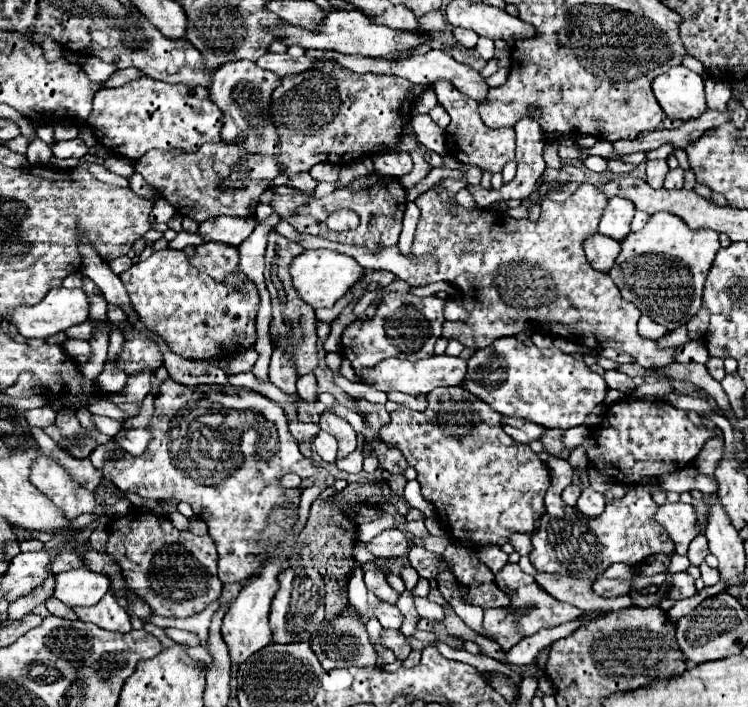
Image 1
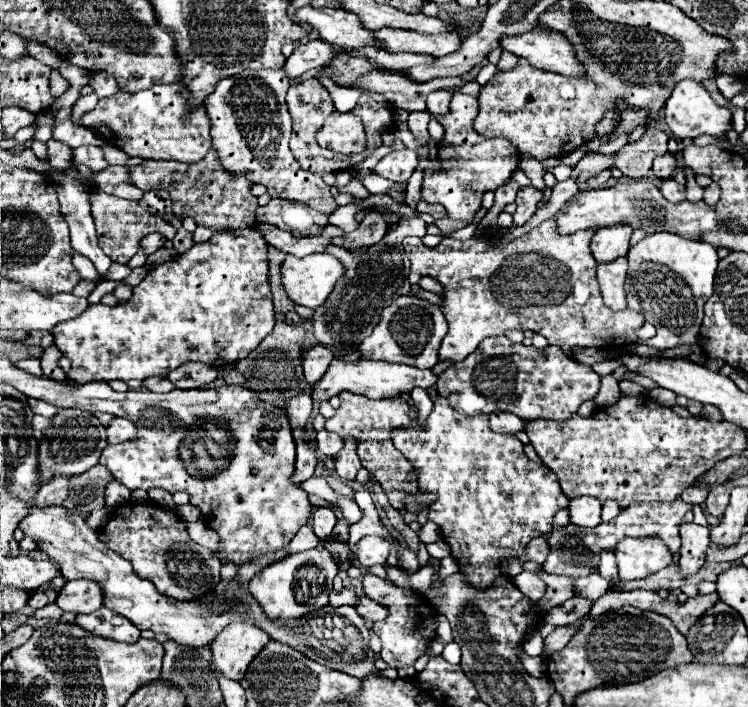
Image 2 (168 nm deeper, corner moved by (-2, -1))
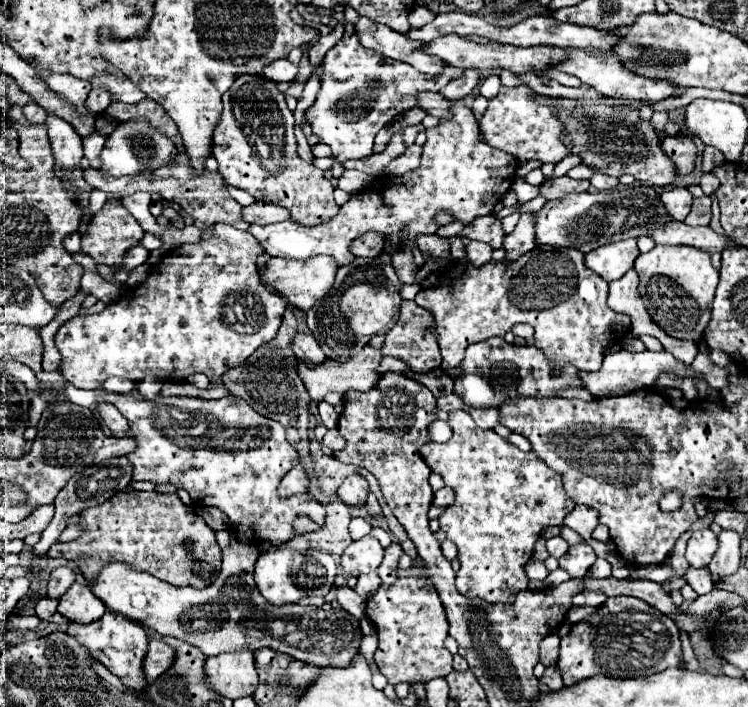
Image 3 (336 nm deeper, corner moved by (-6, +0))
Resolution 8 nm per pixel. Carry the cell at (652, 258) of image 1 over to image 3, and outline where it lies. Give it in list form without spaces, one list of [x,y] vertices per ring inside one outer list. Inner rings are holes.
[[[656,244],[650,252],[640,254],[634,262],[634,268],[640,276],[640,296],[644,300],[644,306],[648,310],[648,314],[652,316],[652,320],[672,338],[678,340],[692,340],[692,342],[700,342],[702,340],[702,332],[710,320],[710,308],[712,308],[712,300],[714,300],[714,292],[718,286],[718,270],[712,266],[710,254],[692,246],[664,246],[664,244]]]

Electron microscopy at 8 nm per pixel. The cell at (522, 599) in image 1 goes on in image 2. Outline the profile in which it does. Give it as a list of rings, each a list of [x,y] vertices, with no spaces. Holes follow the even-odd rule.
[[[578,595],[578,597],[568,599],[566,603],[562,603],[562,605],[554,607],[554,609],[550,609],[550,611],[546,613],[544,621],[550,623],[550,625],[554,625],[554,627],[558,627],[558,625],[570,625],[570,623],[574,623],[574,621],[586,617],[588,611],[592,609],[592,605],[594,605],[592,601],[588,601],[588,599],[584,599],[582,595]]]

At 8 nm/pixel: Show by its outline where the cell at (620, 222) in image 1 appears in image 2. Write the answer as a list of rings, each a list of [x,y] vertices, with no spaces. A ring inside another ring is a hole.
[[[614,225],[598,229],[590,243],[596,263],[612,263],[618,257],[626,257],[630,249],[630,235],[632,235],[630,225]]]

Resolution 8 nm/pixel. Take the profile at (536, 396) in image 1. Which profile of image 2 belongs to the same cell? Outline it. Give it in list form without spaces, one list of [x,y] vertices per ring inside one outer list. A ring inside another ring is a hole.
[[[492,337],[484,339],[464,361],[452,363],[440,375],[436,389],[464,415],[512,411],[520,419],[566,421],[578,411],[582,401],[594,399],[600,389],[600,377],[592,367],[570,359],[560,347],[536,349],[512,343],[508,337]]]

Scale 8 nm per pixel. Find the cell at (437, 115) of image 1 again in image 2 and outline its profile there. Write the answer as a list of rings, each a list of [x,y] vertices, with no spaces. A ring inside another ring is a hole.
[[[438,89],[434,93],[428,95],[428,113],[432,117],[440,117],[440,115],[446,115],[448,113],[448,105],[450,105],[450,99],[454,95],[454,89]]]

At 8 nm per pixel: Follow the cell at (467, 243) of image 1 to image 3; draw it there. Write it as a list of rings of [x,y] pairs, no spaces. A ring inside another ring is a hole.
[[[536,246],[532,250],[532,256],[520,256],[512,262],[490,260],[484,266],[474,266],[472,262],[462,260],[458,264],[450,264],[440,272],[438,286],[420,290],[416,294],[416,302],[428,308],[436,318],[438,342],[442,352],[442,370],[458,366],[460,358],[464,358],[464,350],[470,344],[488,340],[490,336],[504,336],[516,324],[530,324],[536,330],[536,344],[556,362],[556,370],[560,370],[560,366],[564,364],[574,364],[578,370],[596,372],[602,366],[604,350],[612,344],[624,342],[630,332],[630,316],[610,310],[606,304],[606,296],[606,280],[586,268],[584,254],[580,250]]]

